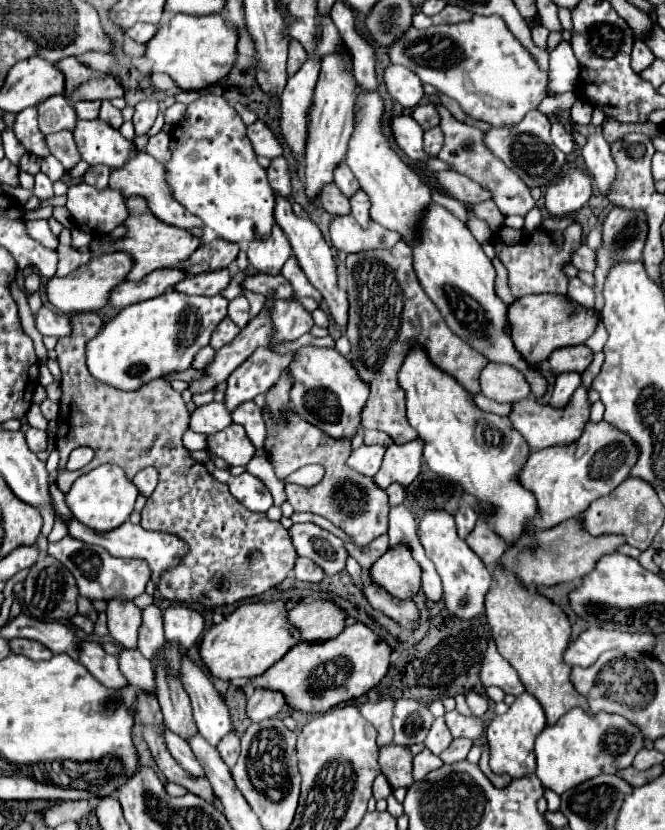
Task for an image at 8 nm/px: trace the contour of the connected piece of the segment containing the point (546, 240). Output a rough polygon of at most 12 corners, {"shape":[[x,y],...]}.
{"shape":[[542,227],[492,235],[514,297],[568,295],[564,267],[582,227],[562,245]]}

